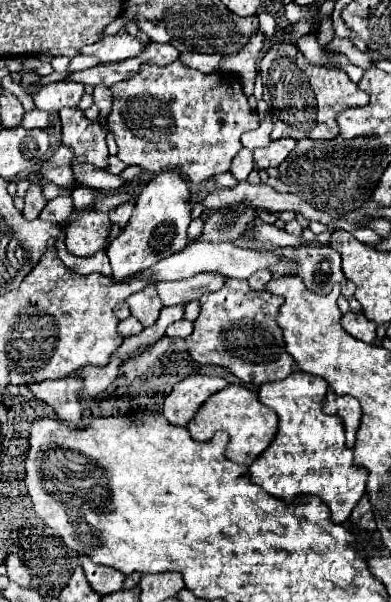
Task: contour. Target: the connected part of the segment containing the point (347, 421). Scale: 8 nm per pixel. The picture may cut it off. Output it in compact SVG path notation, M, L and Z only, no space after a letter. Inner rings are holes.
M329 390L325 400L323 400L323 410L327 410L329 414L337 414L343 420L345 436L347 436L345 446L349 450L353 450L353 446L355 446L355 432L359 428L359 418L361 418L359 402L353 396L337 396L333 390Z

